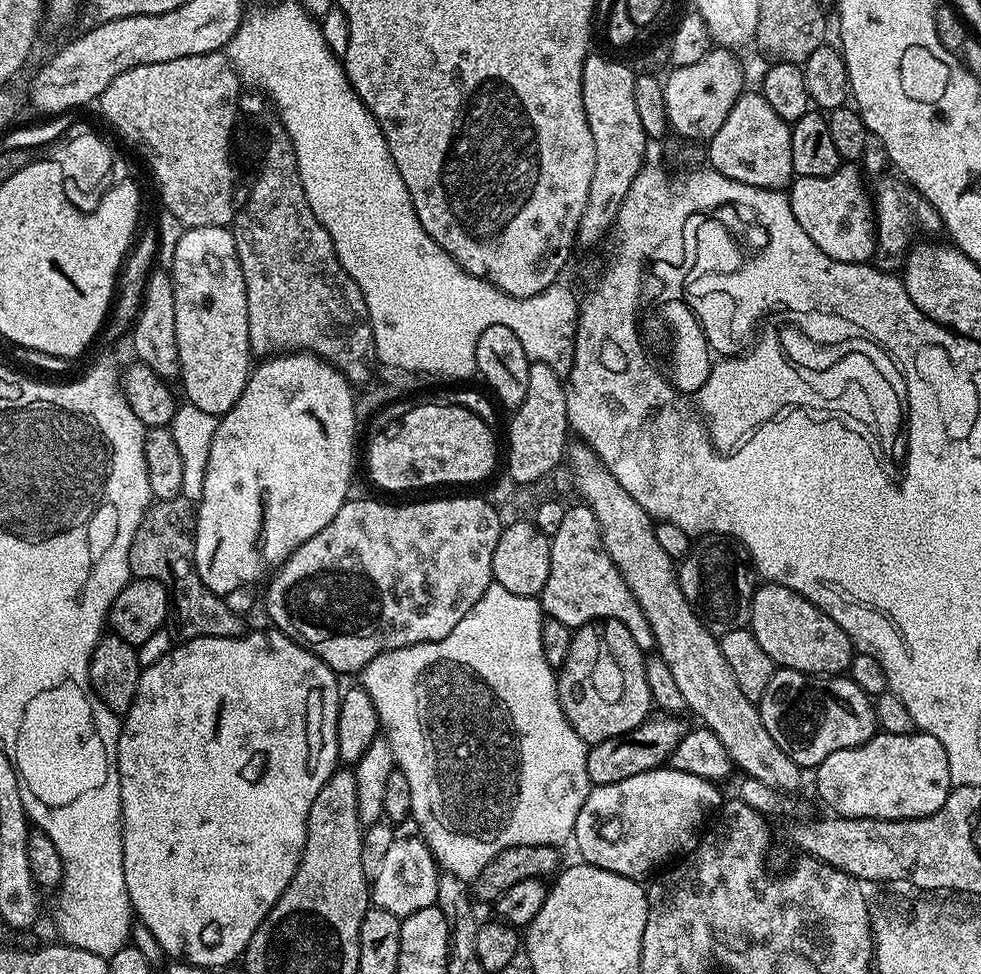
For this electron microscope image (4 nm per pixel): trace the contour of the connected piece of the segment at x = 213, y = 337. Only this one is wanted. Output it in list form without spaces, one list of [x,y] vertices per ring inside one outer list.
[[[218,226],[185,228],[182,238],[178,238],[178,246],[174,246],[170,264],[174,286],[174,330],[178,338],[180,359],[178,380],[184,383],[183,399],[198,406],[198,410],[206,410],[206,414],[219,418],[230,411],[234,402],[238,402],[250,375],[246,282],[242,278],[231,231]]]

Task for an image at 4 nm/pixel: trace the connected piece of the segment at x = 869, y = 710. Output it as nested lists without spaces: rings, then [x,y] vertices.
[[[777,667],[770,678],[770,686],[766,686],[766,694],[758,701],[762,726],[778,742],[778,746],[801,769],[814,770],[823,760],[830,758],[834,750],[846,750],[854,746],[862,746],[871,736],[876,735],[878,725],[873,701],[865,692],[848,679],[847,675],[808,676],[798,670]]]

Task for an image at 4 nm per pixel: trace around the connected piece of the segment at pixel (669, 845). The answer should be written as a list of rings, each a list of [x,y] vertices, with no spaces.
[[[670,766],[634,774],[634,778],[626,778],[622,782],[595,785],[576,819],[574,845],[580,851],[579,859],[614,874],[644,878],[655,864],[662,863],[667,856],[679,857],[696,847],[698,833],[705,827],[704,819],[721,807],[722,795],[716,788],[719,787],[711,780],[682,774],[682,770],[674,770]]]

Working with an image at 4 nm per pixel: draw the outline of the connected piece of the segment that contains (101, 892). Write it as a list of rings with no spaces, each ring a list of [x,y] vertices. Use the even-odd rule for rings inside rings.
[[[112,780],[112,786],[100,788],[100,792],[88,792],[78,802],[70,802],[72,806],[68,810],[60,812],[60,818],[56,816],[35,816],[31,823],[36,825],[39,820],[52,820],[52,833],[49,836],[58,836],[58,854],[62,854],[62,866],[64,867],[64,881],[60,883],[56,900],[56,928],[60,931],[59,939],[66,944],[72,944],[82,950],[90,950],[90,954],[98,954],[105,958],[113,956],[118,950],[122,950],[124,945],[129,943],[129,936],[134,923],[134,913],[130,894],[126,890],[126,874],[124,873],[124,827],[120,821],[120,780]]]

